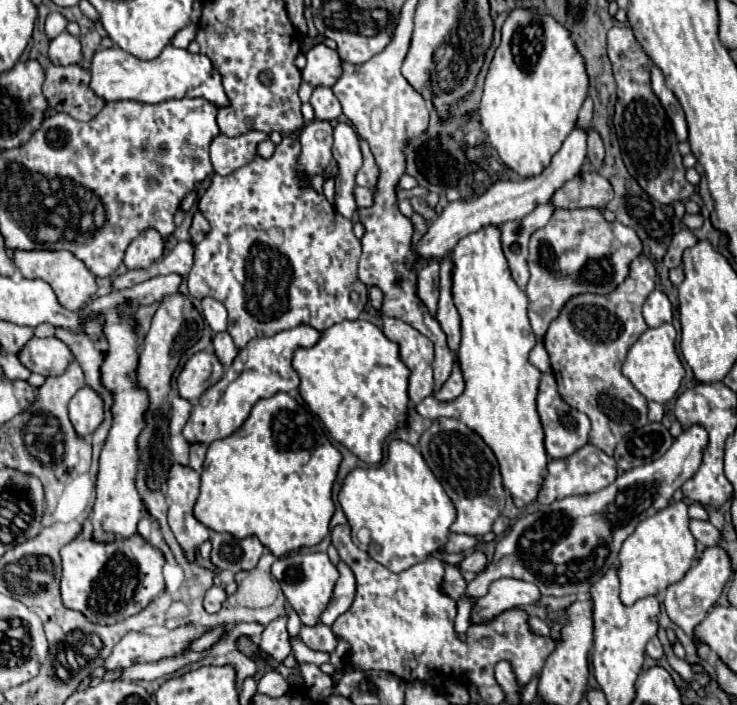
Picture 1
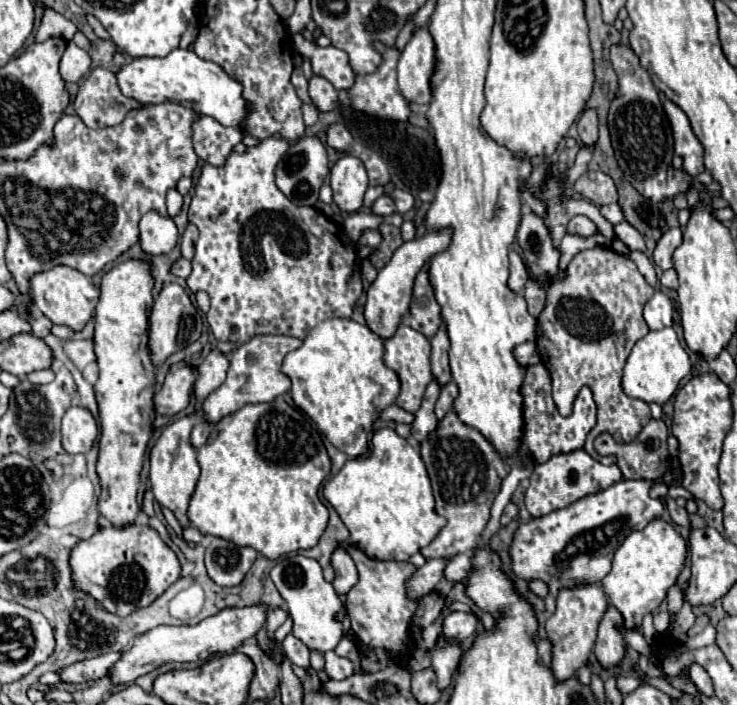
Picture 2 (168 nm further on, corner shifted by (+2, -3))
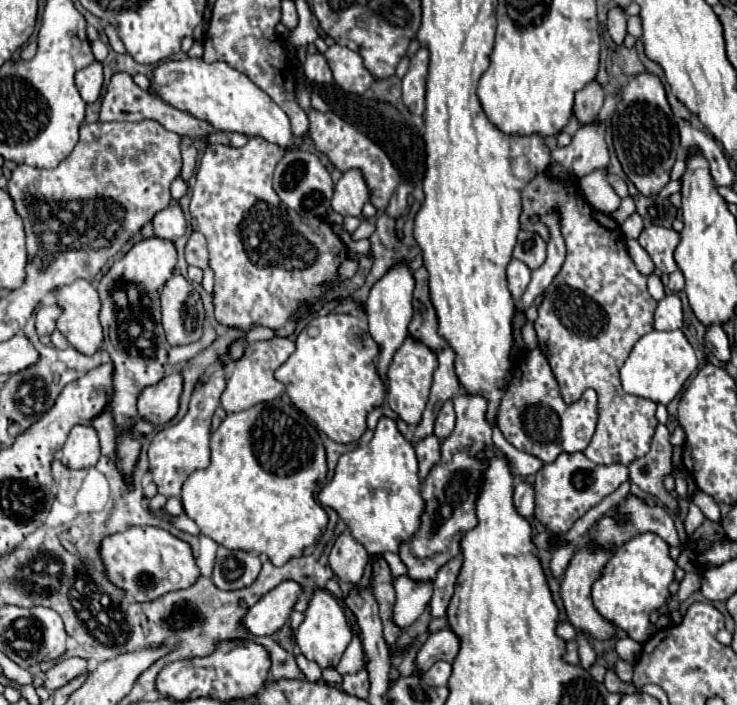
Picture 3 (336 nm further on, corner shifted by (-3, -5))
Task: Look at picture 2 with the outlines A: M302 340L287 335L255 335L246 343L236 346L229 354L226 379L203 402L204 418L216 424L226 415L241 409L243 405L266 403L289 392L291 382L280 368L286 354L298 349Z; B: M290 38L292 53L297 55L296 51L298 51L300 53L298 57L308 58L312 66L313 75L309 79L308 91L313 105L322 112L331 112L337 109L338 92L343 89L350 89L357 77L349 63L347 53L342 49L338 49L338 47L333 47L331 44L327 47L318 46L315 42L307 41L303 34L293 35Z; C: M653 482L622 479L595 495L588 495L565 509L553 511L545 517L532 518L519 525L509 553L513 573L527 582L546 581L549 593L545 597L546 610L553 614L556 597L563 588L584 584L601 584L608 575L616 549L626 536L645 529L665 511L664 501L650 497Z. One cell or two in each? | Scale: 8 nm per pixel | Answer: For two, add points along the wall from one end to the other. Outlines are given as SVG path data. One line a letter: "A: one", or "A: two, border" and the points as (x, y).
A: one
B: two, border (313, 74), (323, 76), (338, 91)
C: one

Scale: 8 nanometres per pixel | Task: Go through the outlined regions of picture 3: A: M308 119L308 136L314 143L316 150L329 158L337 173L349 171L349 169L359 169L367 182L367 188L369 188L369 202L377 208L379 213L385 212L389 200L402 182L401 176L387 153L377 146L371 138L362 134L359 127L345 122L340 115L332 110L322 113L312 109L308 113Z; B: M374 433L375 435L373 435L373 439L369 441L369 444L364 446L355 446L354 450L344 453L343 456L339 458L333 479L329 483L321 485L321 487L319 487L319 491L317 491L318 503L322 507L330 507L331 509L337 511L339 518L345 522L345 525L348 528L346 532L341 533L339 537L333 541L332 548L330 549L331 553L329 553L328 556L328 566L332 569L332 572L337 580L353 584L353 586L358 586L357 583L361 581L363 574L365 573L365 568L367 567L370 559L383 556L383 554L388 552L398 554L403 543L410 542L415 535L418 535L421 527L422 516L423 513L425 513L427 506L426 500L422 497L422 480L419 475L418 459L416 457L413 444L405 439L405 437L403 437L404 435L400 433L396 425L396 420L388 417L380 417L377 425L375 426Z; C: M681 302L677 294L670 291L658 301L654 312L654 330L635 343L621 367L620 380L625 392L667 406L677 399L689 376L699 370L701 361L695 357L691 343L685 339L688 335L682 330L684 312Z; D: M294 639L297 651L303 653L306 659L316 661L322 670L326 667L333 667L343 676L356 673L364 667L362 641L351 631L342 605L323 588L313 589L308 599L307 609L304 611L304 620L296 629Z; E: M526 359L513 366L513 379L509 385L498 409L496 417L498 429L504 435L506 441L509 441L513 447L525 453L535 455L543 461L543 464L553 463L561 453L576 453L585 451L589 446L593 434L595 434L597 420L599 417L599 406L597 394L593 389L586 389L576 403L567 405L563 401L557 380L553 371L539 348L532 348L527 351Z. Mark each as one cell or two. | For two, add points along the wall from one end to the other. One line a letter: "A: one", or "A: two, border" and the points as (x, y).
A: one
B: two, border (347, 531), (360, 544), (371, 558)
C: two, border (654, 330), (672, 330), (677, 328), (681, 330)
D: two, border (353, 635), (343, 651), (335, 667)
E: one

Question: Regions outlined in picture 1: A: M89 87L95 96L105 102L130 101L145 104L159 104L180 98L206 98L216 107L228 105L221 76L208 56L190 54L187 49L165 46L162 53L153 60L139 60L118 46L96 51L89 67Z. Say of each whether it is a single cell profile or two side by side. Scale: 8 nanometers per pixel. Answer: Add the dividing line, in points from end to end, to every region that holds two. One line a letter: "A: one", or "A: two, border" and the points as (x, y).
A: one

